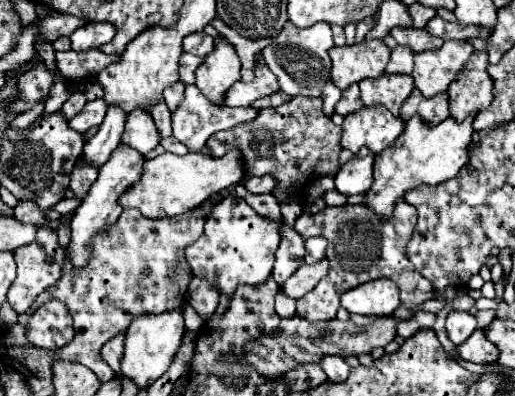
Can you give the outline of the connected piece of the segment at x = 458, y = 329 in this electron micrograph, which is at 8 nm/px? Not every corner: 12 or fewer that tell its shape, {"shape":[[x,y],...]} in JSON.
{"shape":[[450,311],[446,331],[452,343],[464,343],[476,329],[468,311]]}

